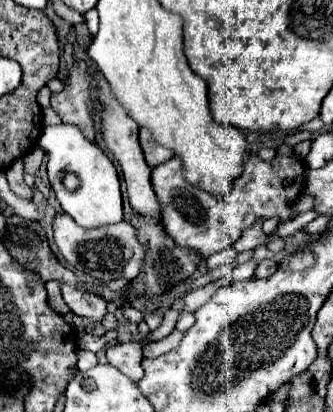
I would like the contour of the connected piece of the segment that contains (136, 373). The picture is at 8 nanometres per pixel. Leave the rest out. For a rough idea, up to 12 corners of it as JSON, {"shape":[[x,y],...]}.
{"shape":[[142,343],[114,344],[108,362],[130,380],[142,378]]}

